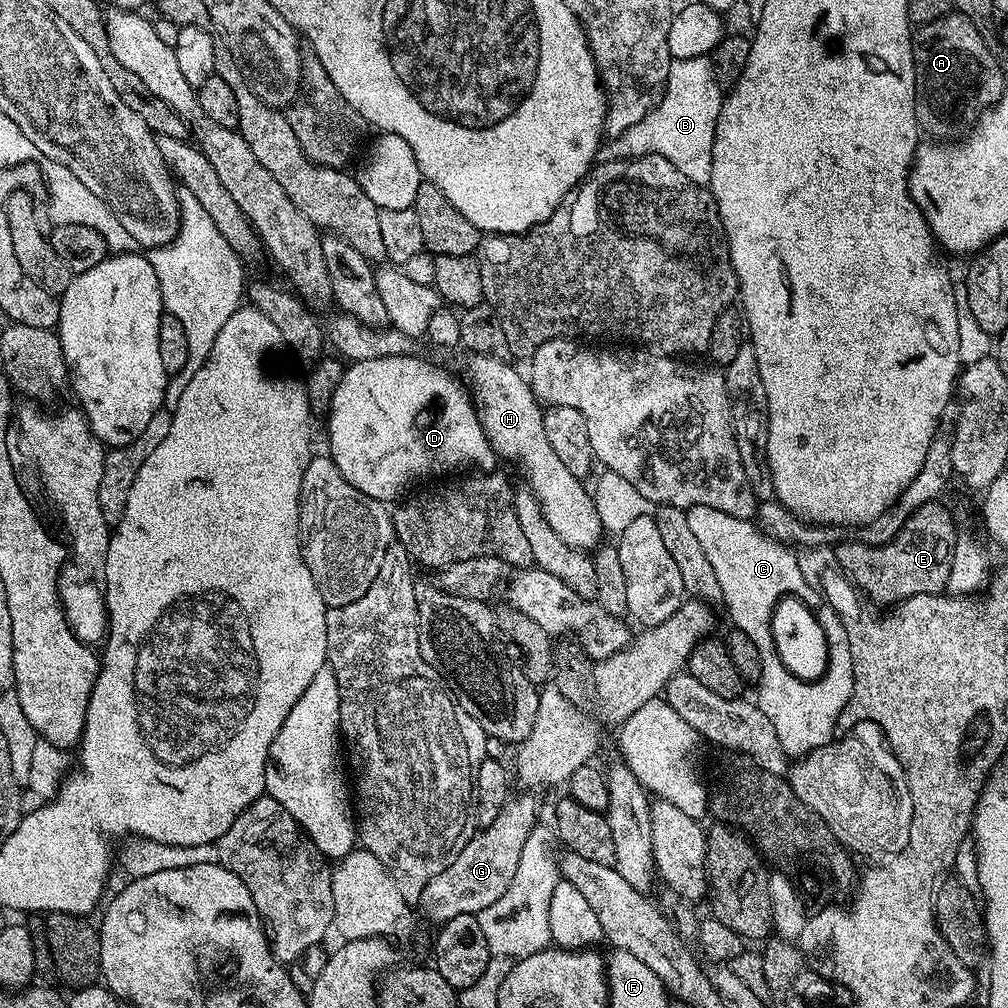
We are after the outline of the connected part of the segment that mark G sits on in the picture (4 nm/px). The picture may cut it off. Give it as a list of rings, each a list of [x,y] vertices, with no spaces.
[[[520,795],[524,796],[509,797],[491,826],[479,829],[454,862],[426,884],[418,906],[434,923],[444,923],[459,914],[478,915],[508,889],[526,838],[539,821],[538,804],[530,797],[533,795]]]

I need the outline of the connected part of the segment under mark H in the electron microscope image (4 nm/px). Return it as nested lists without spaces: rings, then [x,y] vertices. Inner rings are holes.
[[[469,355],[464,364],[464,376],[470,389],[472,403],[476,405],[476,417],[482,430],[496,451],[497,457],[513,460],[518,467],[524,468],[528,479],[527,487],[536,495],[550,530],[575,548],[592,550],[601,543],[605,528],[599,521],[595,510],[593,493],[584,489],[585,481],[566,470],[562,458],[550,447],[546,439],[544,411],[536,395],[532,393],[531,383],[520,377],[520,372],[509,361],[499,361],[496,357]]]

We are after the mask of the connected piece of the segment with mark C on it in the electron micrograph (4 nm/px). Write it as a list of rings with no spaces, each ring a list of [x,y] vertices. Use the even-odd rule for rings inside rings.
[[[694,506],[687,509],[690,531],[694,538],[698,538],[702,546],[702,554],[706,554],[714,574],[718,577],[718,586],[722,597],[722,604],[728,607],[728,616],[735,627],[741,630],[758,646],[758,654],[762,654],[762,678],[758,685],[760,697],[758,703],[762,714],[770,718],[770,726],[778,734],[778,742],[782,742],[784,751],[789,757],[799,758],[832,743],[836,719],[840,711],[846,706],[851,691],[854,690],[854,670],[850,656],[850,646],[845,642],[843,631],[832,632],[830,636],[831,648],[829,650],[828,668],[816,680],[803,680],[796,677],[783,665],[782,658],[776,652],[774,638],[772,637],[772,612],[784,597],[792,596],[795,599],[807,601],[808,595],[813,595],[814,589],[802,578],[802,570],[798,570],[796,552],[771,537],[764,535],[752,520],[734,518],[734,514],[726,514],[722,510],[714,510],[710,506]]]

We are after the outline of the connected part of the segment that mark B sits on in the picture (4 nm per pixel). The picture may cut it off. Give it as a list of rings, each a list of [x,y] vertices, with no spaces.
[[[708,56],[689,60],[673,60],[668,71],[664,97],[642,118],[615,137],[613,144],[602,148],[604,160],[637,160],[643,156],[661,156],[678,166],[686,178],[705,186],[712,183],[712,151],[718,114],[724,104],[719,82],[714,78],[712,61]]]

